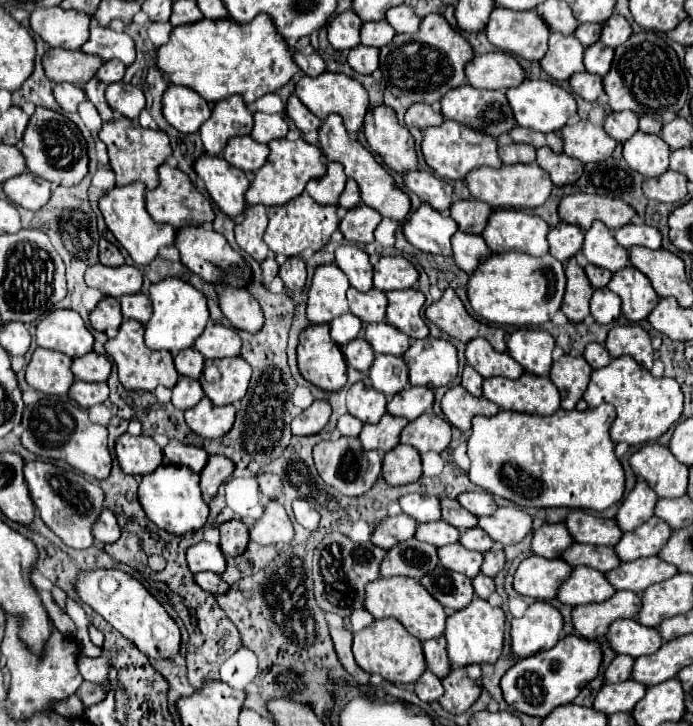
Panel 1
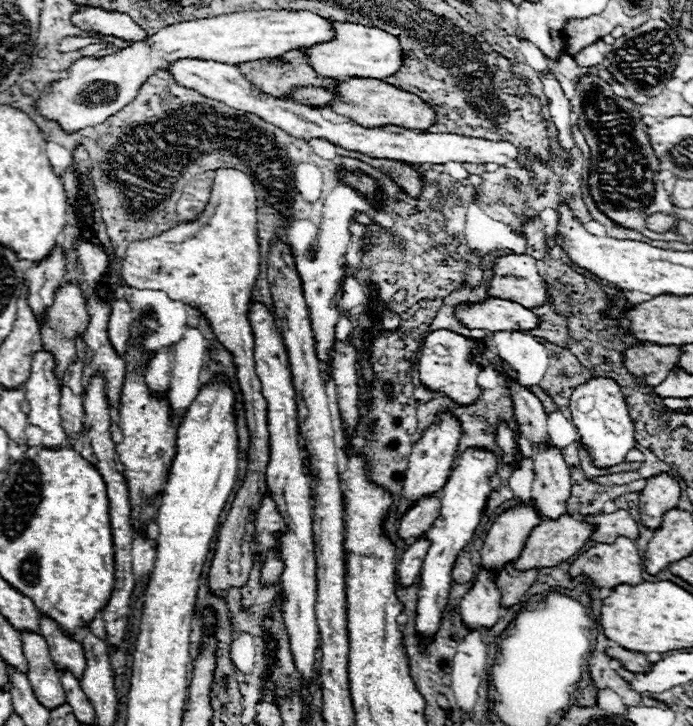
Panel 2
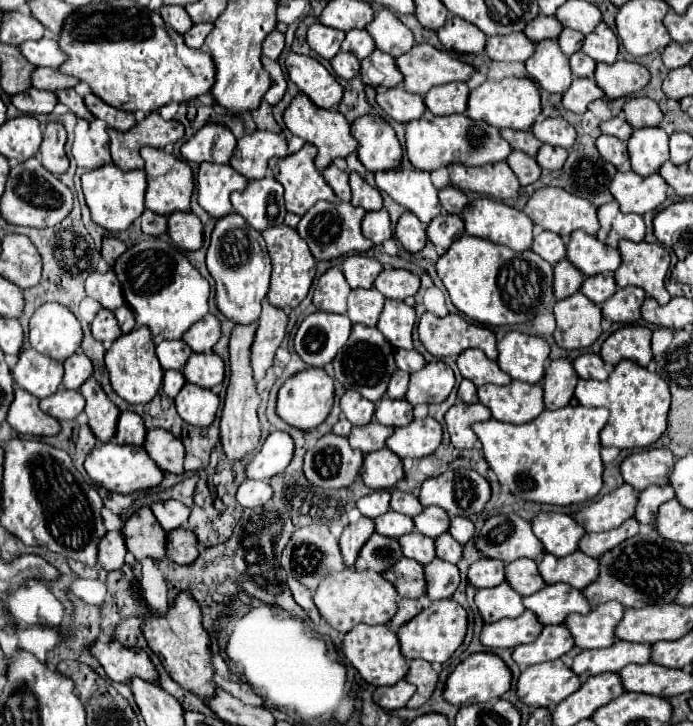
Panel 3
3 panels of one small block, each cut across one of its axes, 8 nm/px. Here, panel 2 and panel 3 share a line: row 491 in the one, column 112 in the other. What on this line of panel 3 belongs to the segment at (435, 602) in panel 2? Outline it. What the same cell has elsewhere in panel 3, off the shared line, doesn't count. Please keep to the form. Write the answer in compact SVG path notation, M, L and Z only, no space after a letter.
M116 442L102 444L100 448L92 450L84 462L84 468L94 484L118 492L118 494L132 494L136 490L150 490L158 488L164 480L164 472L154 464L144 448L138 446L120 446Z

